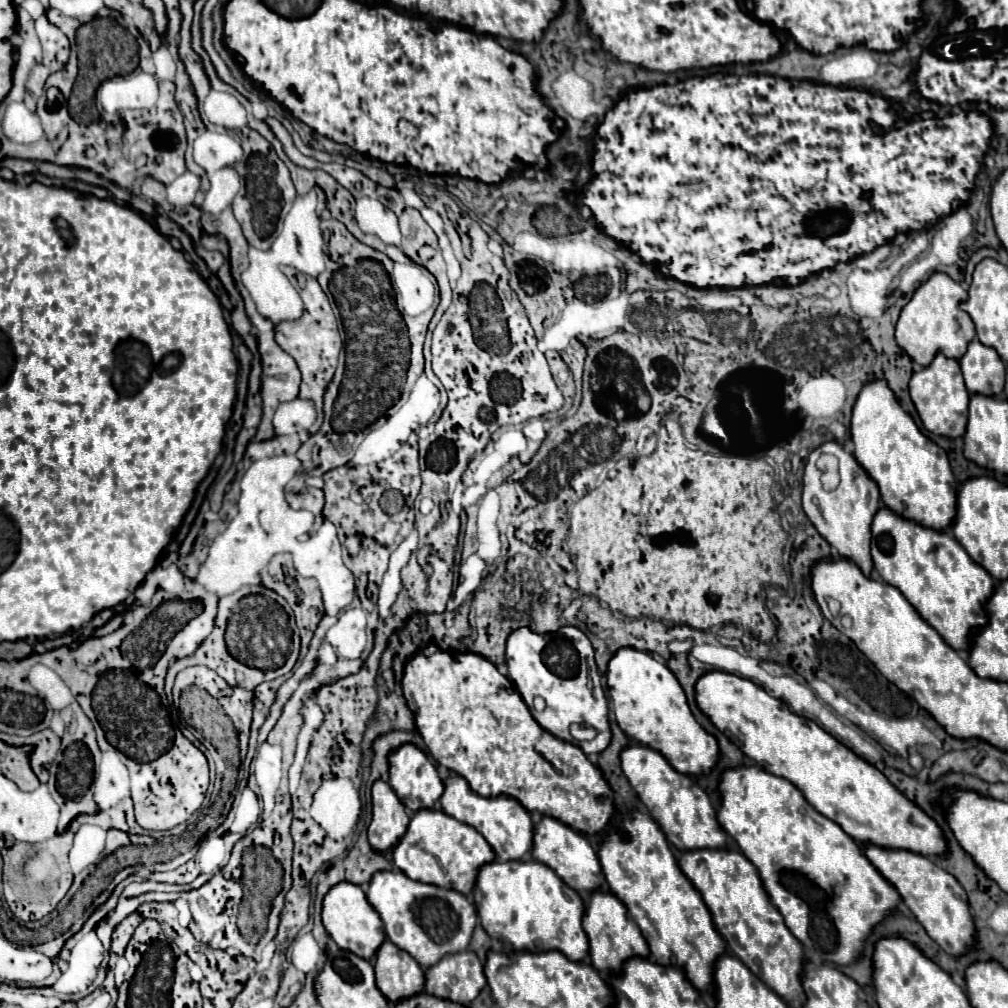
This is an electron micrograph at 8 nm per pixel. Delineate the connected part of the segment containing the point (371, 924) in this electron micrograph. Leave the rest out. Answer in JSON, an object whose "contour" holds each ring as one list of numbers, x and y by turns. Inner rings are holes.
{"contour":[[342,881,330,887,322,901,322,923,340,949,352,951,364,959,374,959,374,951,386,939,380,915,374,911,374,907,370,907,364,891,354,883]]}

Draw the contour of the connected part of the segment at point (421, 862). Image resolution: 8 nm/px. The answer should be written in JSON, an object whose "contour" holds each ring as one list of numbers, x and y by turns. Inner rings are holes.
{"contour":[[420,809,408,823,406,833,392,849,394,863,400,871,404,871,410,879,432,883,438,887,450,887,458,893,468,895,470,887,474,887,474,871,482,867,482,863,490,863,494,859,492,847,482,839,474,827,456,821,438,809]]}

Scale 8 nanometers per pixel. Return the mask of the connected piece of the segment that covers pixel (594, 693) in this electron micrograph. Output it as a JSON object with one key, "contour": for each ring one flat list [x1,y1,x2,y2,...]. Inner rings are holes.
{"contour":[[566,625,564,631,536,633,530,627,520,627,512,631,508,637,506,665,508,665,510,681,516,685,532,717,546,731,550,731,558,739,578,745,586,755,602,753,608,747,612,739,610,723,608,723,608,701,600,683,598,667,594,663,592,645,580,629],[562,647,564,647,564,661,562,661],[536,695,540,695,546,701,544,711,536,711,532,707,532,699],[570,723,586,723,594,727,598,735,592,741,574,741,574,737,568,731]]}

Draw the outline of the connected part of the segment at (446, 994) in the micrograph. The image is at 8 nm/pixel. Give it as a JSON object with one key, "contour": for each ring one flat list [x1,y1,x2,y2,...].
{"contour":[[472,951,444,955,424,971,424,991,460,1005,470,1003,486,985,482,963]]}

